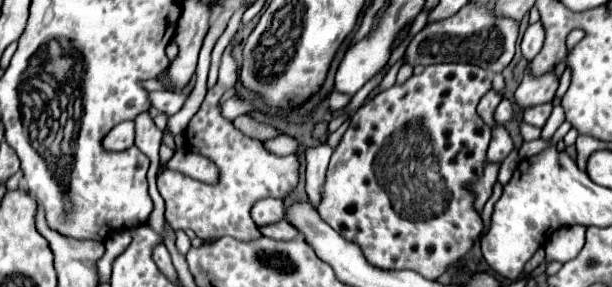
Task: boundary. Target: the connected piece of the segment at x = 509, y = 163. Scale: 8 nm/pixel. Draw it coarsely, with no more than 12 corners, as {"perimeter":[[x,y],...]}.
{"perimeter":[[515,146],[500,165],[497,181],[509,182],[519,161]]}

